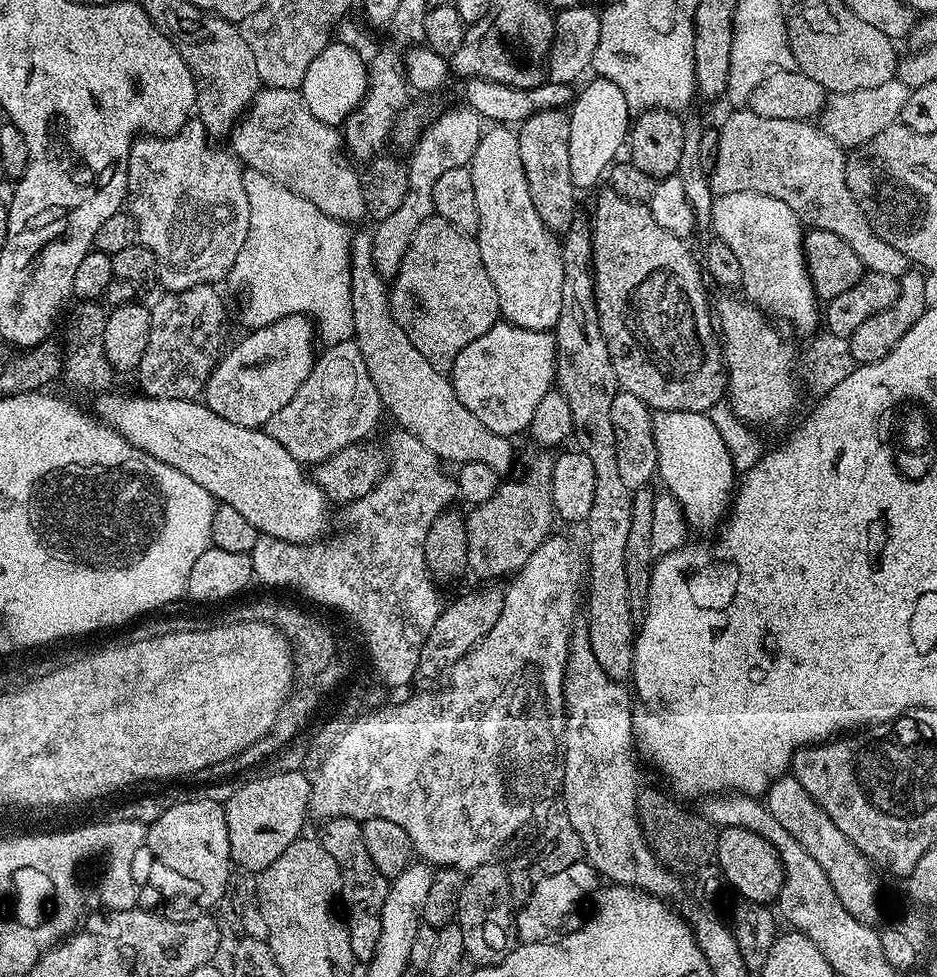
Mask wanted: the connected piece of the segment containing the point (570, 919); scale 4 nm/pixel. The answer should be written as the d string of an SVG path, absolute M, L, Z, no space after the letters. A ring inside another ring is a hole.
M581 858L566 866L564 872L554 872L540 879L544 880L533 886L528 901L521 908L519 905L516 912L516 935L526 944L543 944L557 939L561 934L577 932L586 919L584 903L588 899L589 903L597 891L598 873L593 864Z

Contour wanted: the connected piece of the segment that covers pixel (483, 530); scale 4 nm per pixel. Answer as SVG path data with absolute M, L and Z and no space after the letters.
M540 454L537 460L528 464L528 475L524 480L515 484L514 481L505 479L500 488L486 502L475 505L467 513L466 519L466 546L468 547L468 567L480 576L505 576L511 577L520 571L522 566L542 546L542 542L548 539L553 531L552 520L554 521L554 509L552 507L552 461L553 457L548 454Z

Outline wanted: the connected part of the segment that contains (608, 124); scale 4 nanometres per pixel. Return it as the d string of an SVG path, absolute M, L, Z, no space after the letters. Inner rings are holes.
M592 78L584 89L575 93L568 112L570 122L570 178L578 190L592 188L605 179L620 147L630 136L630 109L622 90L609 80Z

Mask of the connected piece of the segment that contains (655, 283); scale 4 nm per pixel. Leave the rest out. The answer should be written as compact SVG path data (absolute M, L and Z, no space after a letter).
M605 190L600 197L596 200L596 205L592 208L592 220L590 219L590 227L592 229L592 270L594 273L594 279L596 281L596 309L600 311L600 325L602 326L602 338L606 338L606 346L610 350L610 358L614 362L614 374L616 375L616 383L621 389L630 394L634 394L634 398L642 398L642 402L647 404L649 408L658 411L665 412L666 410L682 410L683 412L702 412L707 413L709 410L716 407L725 399L726 389L728 387L728 374L724 366L724 354L722 351L722 345L718 339L718 328L714 323L714 312L710 307L710 300L708 304L708 292L704 289L706 285L705 277L702 275L701 265L692 257L692 252L687 248L685 237L675 236L670 234L670 230L662 230L662 226L658 226L658 222L654 222L654 214L650 214L647 204L635 204L629 200L623 200L617 192L611 190Z

